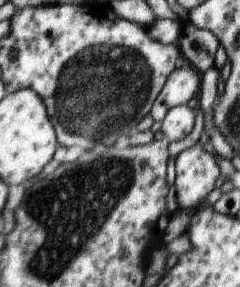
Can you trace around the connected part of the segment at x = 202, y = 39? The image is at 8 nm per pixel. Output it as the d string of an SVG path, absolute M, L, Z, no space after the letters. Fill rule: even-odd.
M189 21L181 25L179 37L176 39L184 62L197 66L202 73L213 67L214 53L219 42L213 32L194 27Z

